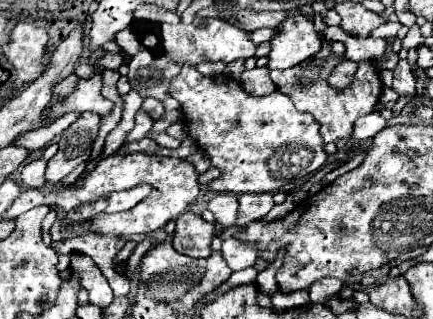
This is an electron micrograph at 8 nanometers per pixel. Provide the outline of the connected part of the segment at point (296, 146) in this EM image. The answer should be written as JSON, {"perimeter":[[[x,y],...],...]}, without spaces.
{"perimeter":[[[191,63],[181,65],[181,73],[171,79],[169,95],[179,101],[183,121],[187,125],[189,137],[209,155],[211,165],[221,171],[221,177],[209,187],[217,193],[275,193],[305,183],[313,171],[321,169],[327,161],[323,143],[319,143],[319,123],[307,113],[295,111],[295,105],[281,91],[273,91],[265,97],[253,97],[243,91],[243,87],[225,75],[203,77]]]}

